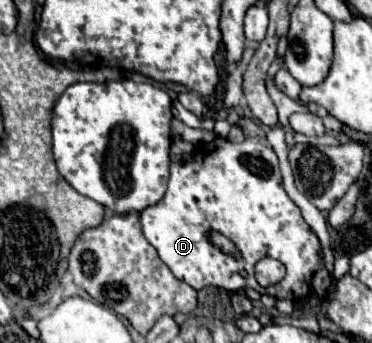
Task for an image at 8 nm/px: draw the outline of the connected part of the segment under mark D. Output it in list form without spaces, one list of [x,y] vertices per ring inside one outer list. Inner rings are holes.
[[[216,137],[198,147],[192,159],[172,163],[164,197],[156,205],[146,207],[140,213],[140,221],[144,237],[156,247],[174,277],[196,291],[208,285],[226,291],[250,287],[258,293],[290,301],[304,299],[312,291],[312,275],[320,265],[320,241],[304,221],[296,203],[286,195],[276,153],[254,137],[242,143]],[[210,231],[228,237],[240,251],[240,257],[218,249],[208,239]],[[264,257],[284,263],[286,277],[282,283],[262,287],[254,279],[254,265]],[[242,271],[248,277],[242,277]]]

